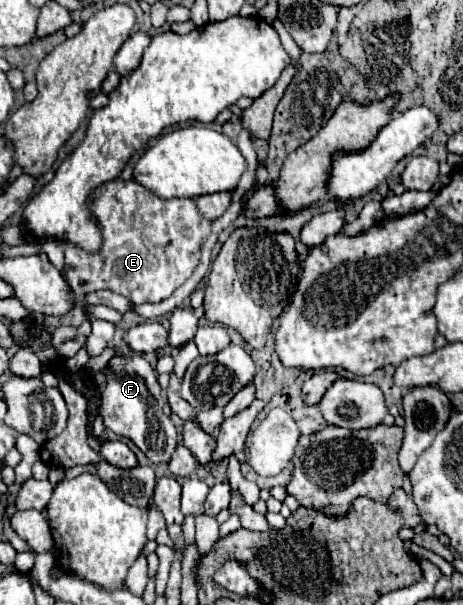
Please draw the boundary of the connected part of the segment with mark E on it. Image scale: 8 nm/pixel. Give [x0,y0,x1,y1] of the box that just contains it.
[63,178,211,304]

